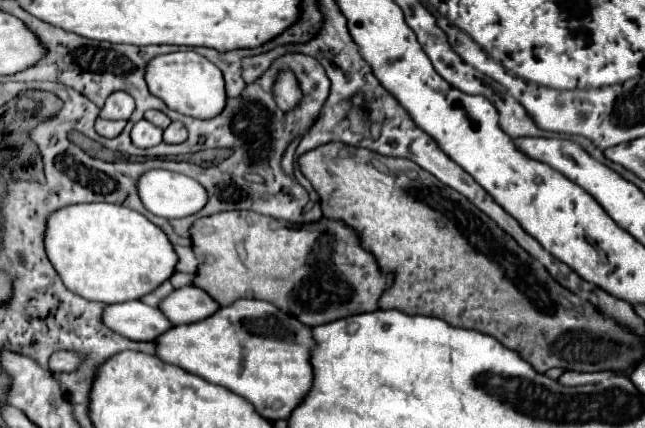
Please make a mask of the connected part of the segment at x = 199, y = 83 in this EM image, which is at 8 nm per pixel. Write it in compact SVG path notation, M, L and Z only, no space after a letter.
M193 50L153 58L153 62L149 62L147 66L145 80L149 84L151 94L159 96L171 110L187 116L215 118L215 114L221 114L223 106L227 104L227 92L221 70Z

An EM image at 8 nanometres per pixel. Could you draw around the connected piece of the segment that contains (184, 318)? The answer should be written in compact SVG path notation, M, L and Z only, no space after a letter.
M185 286L161 302L161 310L173 324L199 322L219 310L219 304L201 288Z

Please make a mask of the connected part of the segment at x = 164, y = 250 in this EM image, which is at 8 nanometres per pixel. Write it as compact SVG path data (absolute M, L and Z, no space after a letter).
M107 202L57 210L47 220L45 250L71 292L103 304L143 298L169 280L179 262L173 244L159 226L131 208Z

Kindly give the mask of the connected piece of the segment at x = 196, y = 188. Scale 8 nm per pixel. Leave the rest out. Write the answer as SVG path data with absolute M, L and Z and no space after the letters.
M171 170L145 172L139 178L139 196L141 196L141 200L149 212L153 212L155 216L169 218L169 220L197 214L207 204L207 190L203 190L203 186L197 180L193 180L185 174L171 172Z

